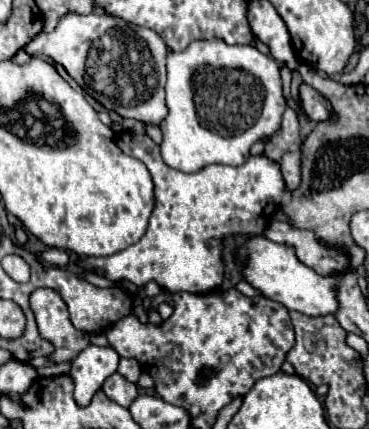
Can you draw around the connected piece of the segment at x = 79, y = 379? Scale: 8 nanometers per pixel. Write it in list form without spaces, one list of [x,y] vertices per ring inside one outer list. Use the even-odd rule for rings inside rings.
[[[94,346],[84,348],[78,358],[72,362],[72,378],[74,378],[74,398],[80,406],[90,404],[92,396],[102,388],[104,380],[116,372],[120,356],[110,346]]]

